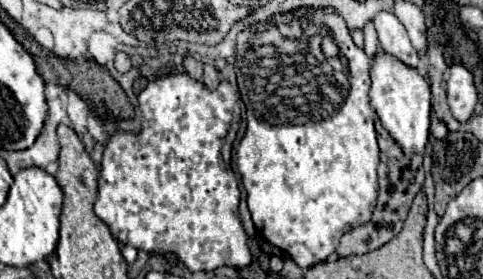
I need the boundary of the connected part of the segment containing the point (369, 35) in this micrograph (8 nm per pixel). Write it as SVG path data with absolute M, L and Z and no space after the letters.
M368 20L364 26L364 52L372 58L378 52L378 38L376 38L376 30L374 24Z

